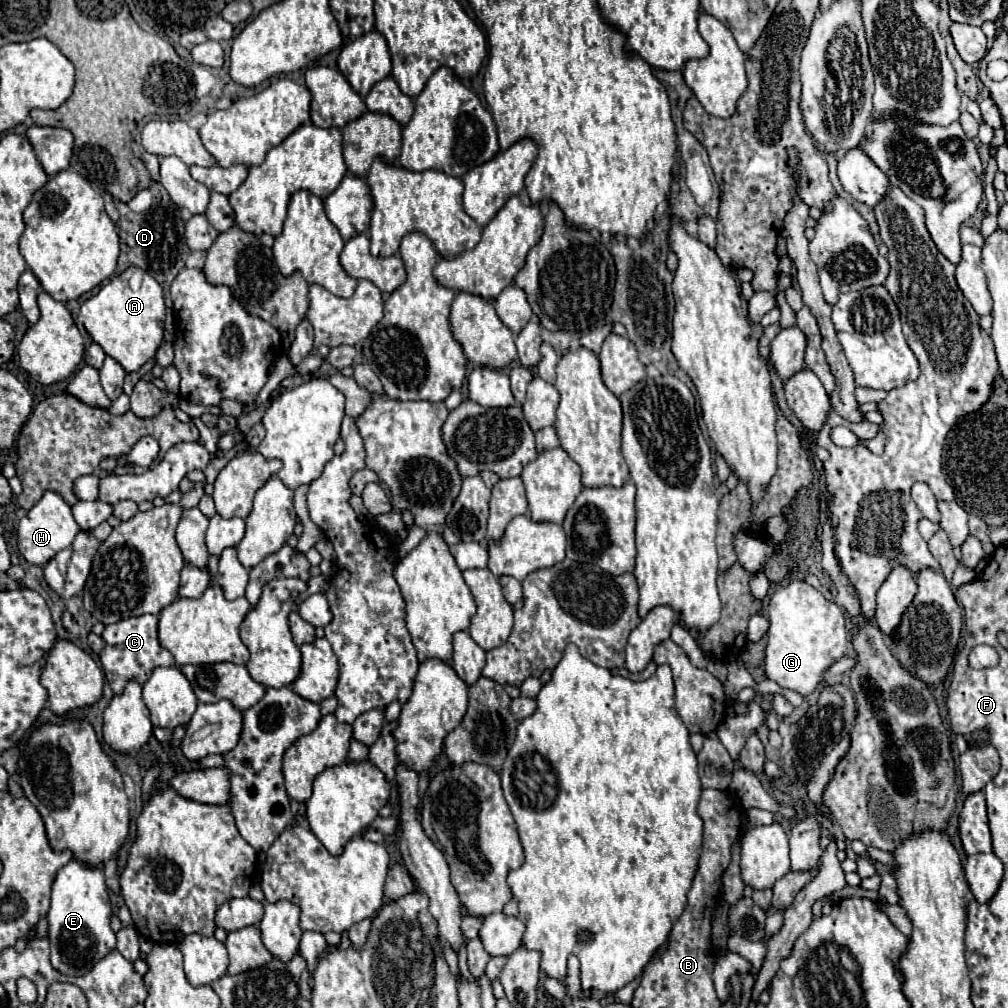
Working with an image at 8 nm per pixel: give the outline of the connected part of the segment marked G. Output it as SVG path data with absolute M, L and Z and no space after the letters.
M795 577L779 587L767 607L769 631L765 649L765 673L783 689L793 689L803 697L813 693L823 673L847 651L845 617L839 605L827 601L817 589Z

